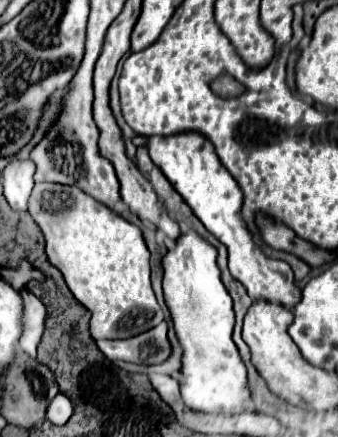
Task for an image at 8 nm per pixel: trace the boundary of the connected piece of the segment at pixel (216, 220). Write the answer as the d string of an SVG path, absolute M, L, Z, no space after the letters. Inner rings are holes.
M180 133L172 137L150 137L148 145L152 161L162 169L166 179L190 205L194 215L204 223L204 227L228 247L228 267L230 273L246 287L252 301L276 301L284 307L294 307L300 299L300 289L294 285L294 275L288 263L270 259L258 247L254 233L242 217L242 189L234 177L224 169L214 147L200 133Z

